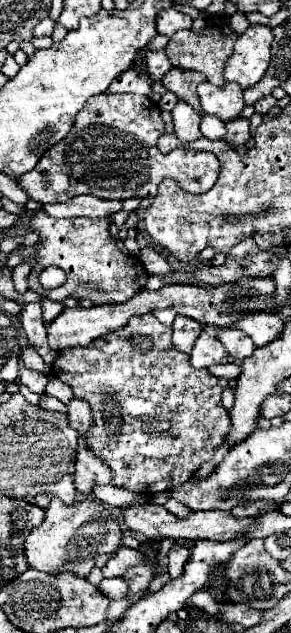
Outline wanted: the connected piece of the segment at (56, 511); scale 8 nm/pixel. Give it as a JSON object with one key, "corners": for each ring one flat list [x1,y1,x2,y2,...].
{"corners":[[54,498,46,510,46,518,40,526,32,528,28,538,24,540,24,554,30,568,48,574,72,572,74,576,86,578,90,570,86,570,86,560,96,558,106,552,114,552,120,546,122,532,118,520,94,520,90,516,90,502,76,502,72,506,62,504]]}

